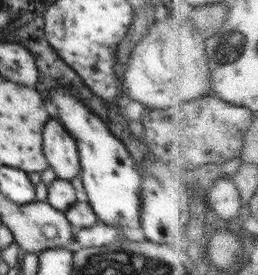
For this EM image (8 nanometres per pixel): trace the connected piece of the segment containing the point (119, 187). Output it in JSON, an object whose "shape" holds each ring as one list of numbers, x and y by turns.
{"shape":[[55,88,49,94,49,111,60,120,64,129,74,138,78,146,81,165,81,182,87,192,88,202,95,214,105,224,131,228,134,233,140,228,140,186,142,178,133,162,135,154,129,154,125,145,109,130,103,122,80,99,73,96,69,88]]}

